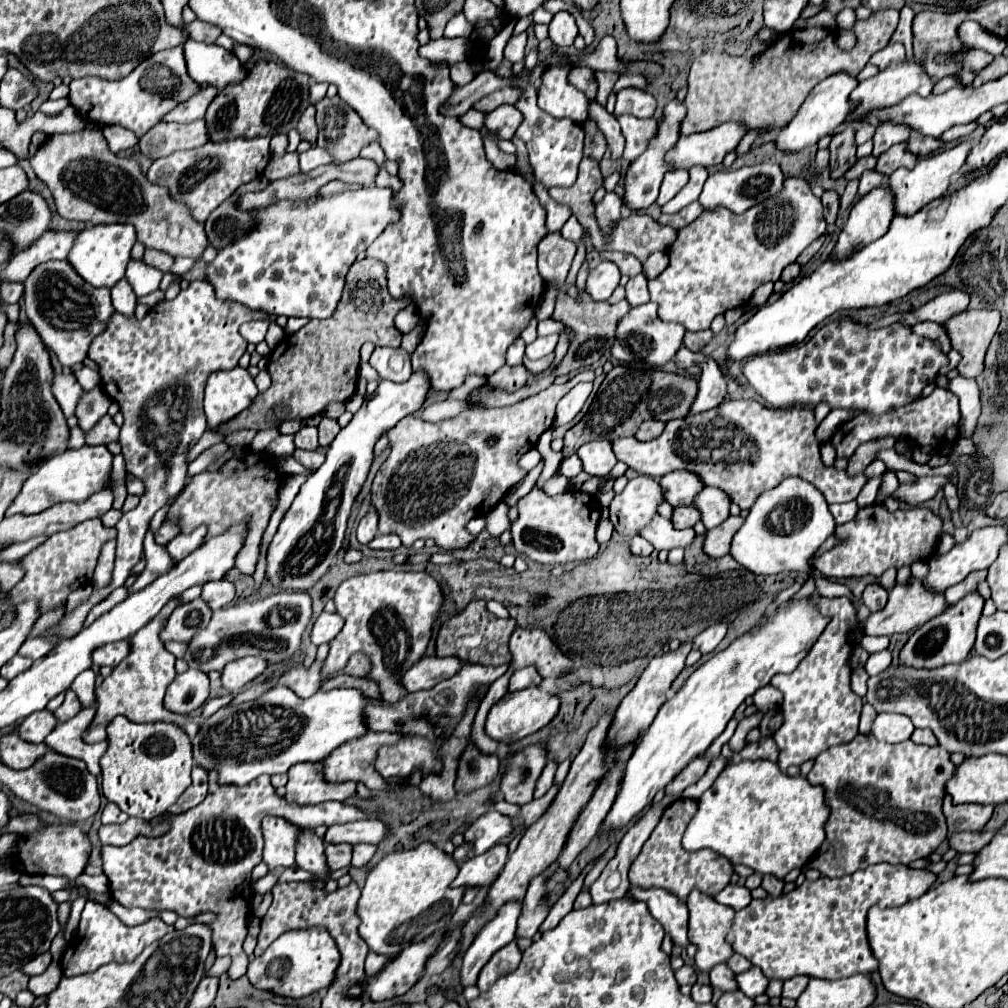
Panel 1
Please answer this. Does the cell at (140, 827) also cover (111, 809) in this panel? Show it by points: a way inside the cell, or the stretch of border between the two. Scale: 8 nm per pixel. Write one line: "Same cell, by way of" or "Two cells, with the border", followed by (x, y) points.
Two cells, with the border (103, 825), (122, 824), (123, 822), (126, 822), (130, 817)

